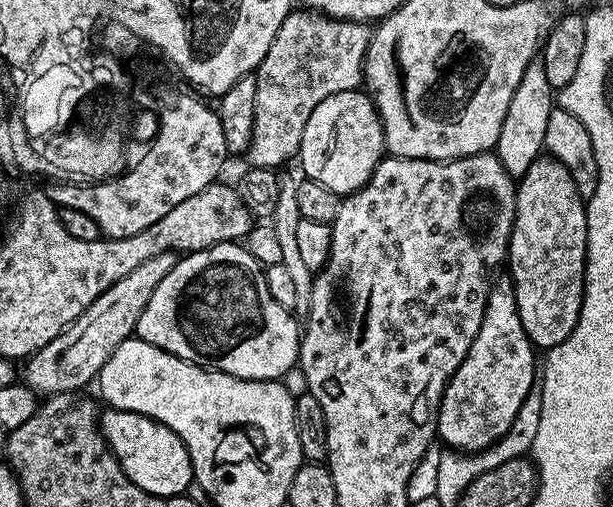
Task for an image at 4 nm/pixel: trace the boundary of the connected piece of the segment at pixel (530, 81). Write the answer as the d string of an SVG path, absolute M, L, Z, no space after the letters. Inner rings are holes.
M531 61L528 69L524 69L524 77L520 77L520 85L516 85L516 93L512 93L512 101L508 104L508 113L504 116L504 125L500 128L496 148L500 165L504 165L504 169L515 181L521 179L528 165L532 165L532 161L543 154L548 113L552 113L555 105L556 91L548 85L544 65L540 61Z

